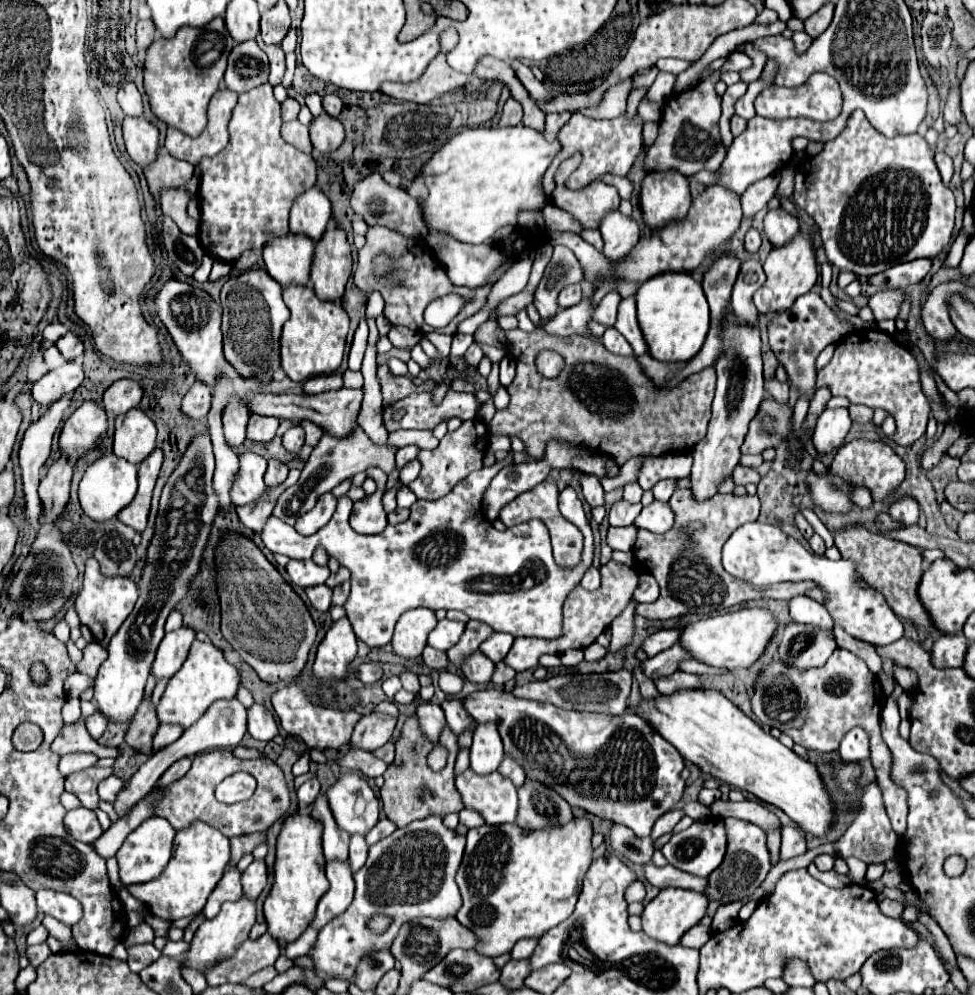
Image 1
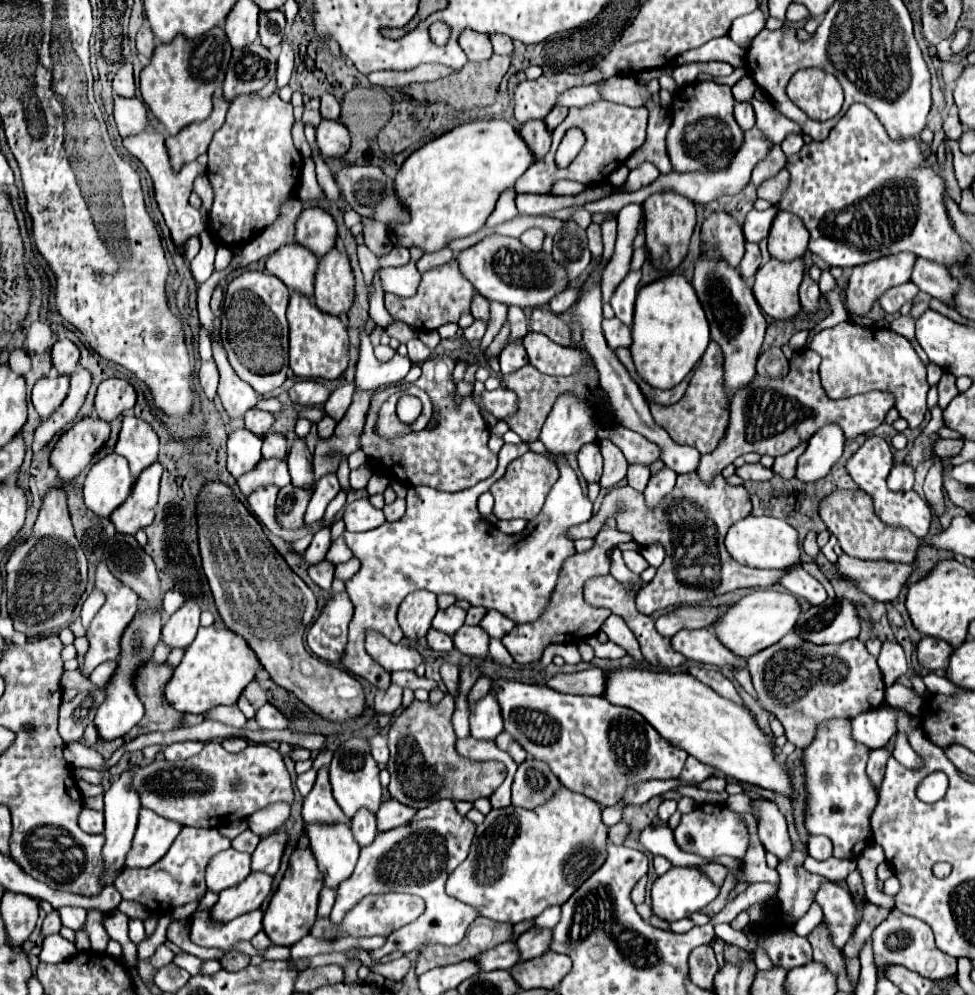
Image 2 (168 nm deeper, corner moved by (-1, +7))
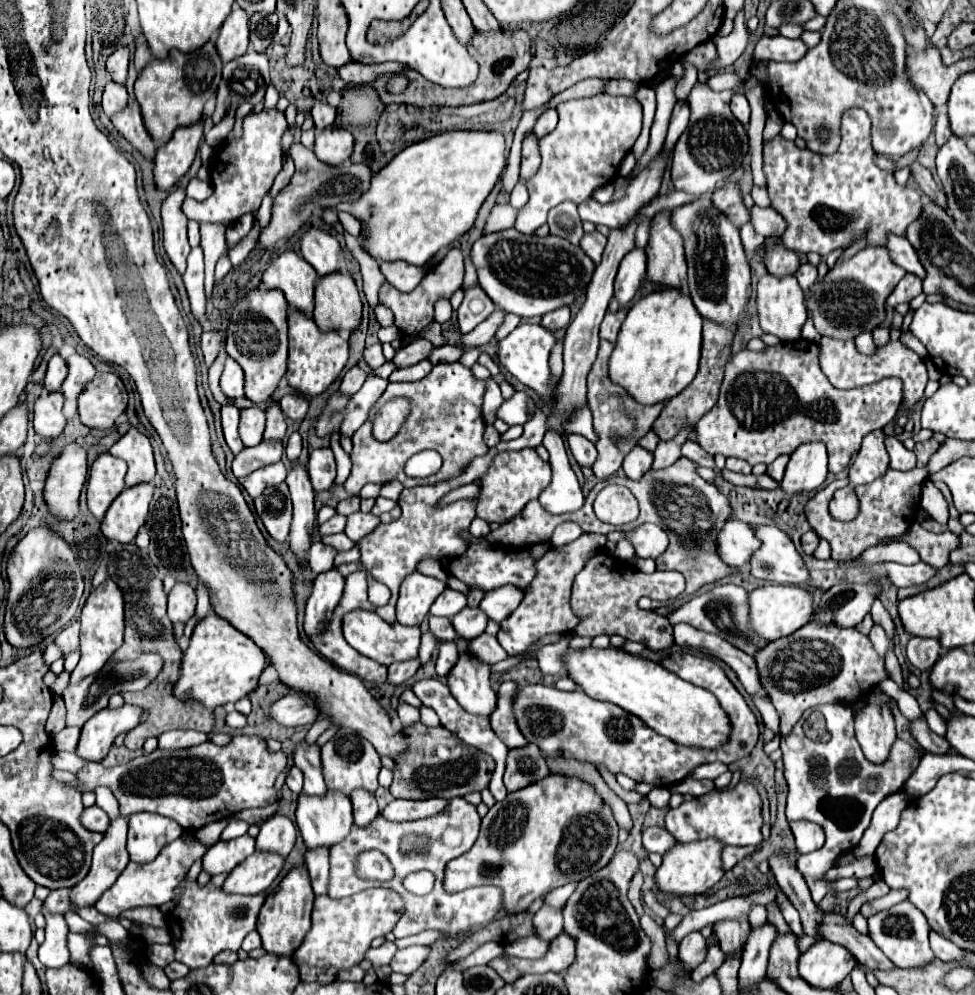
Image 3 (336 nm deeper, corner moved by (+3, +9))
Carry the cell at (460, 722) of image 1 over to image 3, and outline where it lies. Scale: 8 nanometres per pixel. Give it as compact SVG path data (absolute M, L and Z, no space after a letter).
M442 642L440 646L440 656L436 660L436 672L440 678L446 678L450 674L450 670L456 666L458 660L458 648L456 642Z

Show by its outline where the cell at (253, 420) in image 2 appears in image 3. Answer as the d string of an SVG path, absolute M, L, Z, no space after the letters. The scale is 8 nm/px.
M250 406L240 410L240 438L244 446L256 446L262 442L266 426L266 414L260 406Z

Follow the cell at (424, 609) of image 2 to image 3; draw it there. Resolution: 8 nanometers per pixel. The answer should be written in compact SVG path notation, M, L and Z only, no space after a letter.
M420 572L410 574L400 586L400 598L396 604L396 618L402 626L420 626L428 616L432 602L446 588L444 582L424 576Z

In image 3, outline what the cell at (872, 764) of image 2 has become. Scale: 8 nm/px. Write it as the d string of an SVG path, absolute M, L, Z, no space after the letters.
M866 704L864 710L856 716L856 738L870 762L886 762L890 748L896 742L894 716L888 714L888 710L882 706Z

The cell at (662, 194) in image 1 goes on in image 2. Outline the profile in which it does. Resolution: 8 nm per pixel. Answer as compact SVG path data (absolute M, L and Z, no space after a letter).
M658 192L644 202L644 222L646 222L646 248L650 252L652 266L656 270L676 270L688 254L690 236L696 226L694 202L676 192Z

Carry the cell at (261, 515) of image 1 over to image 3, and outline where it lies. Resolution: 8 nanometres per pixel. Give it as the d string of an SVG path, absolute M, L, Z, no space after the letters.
M260 442L256 448L244 448L232 462L232 474L236 478L244 478L258 468L268 464L276 464L282 460L284 446L282 442Z

